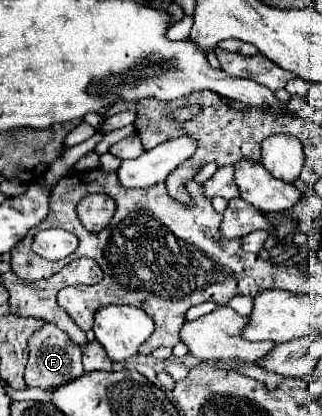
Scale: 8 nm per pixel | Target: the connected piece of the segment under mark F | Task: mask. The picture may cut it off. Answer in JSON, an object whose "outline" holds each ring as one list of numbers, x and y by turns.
{"outline":[[45,322,31,338,29,338,29,362,25,368,25,382,29,388,41,388,51,392,55,386,65,384,83,374,81,366,81,348,69,340,69,336,57,328,55,324]]}

